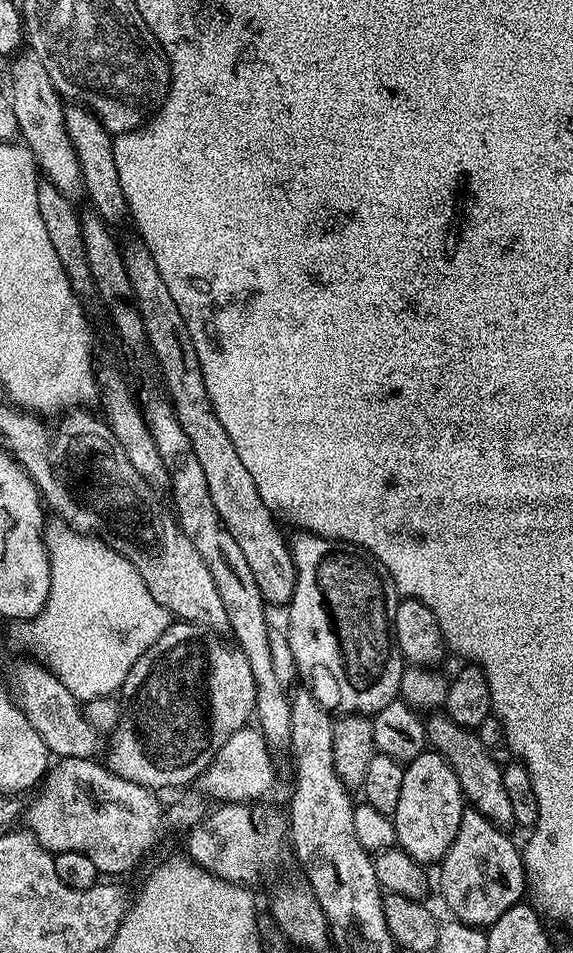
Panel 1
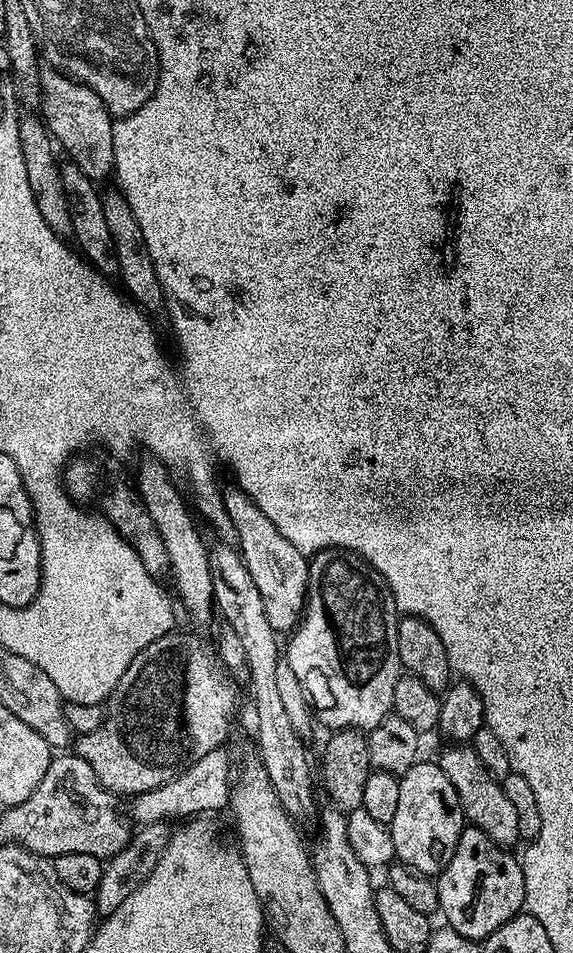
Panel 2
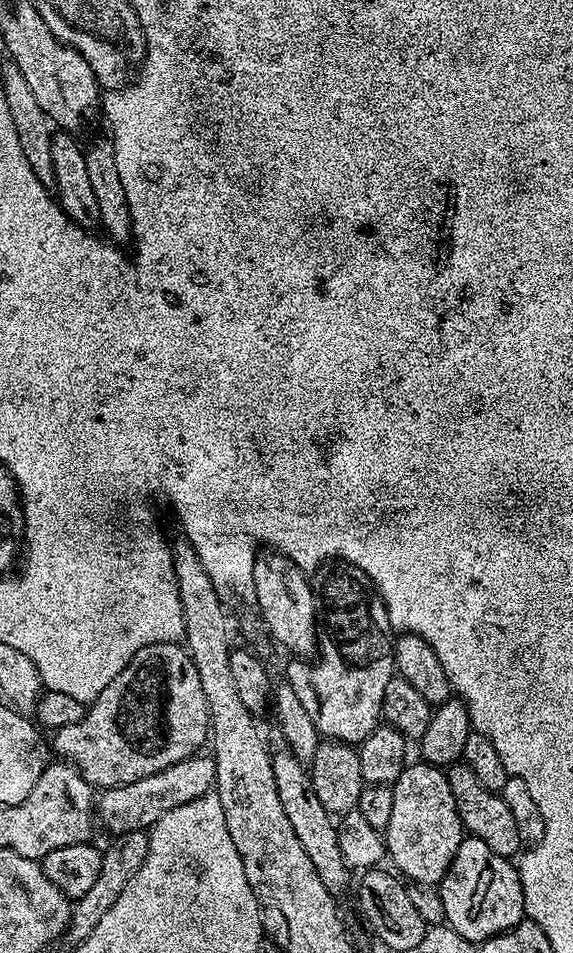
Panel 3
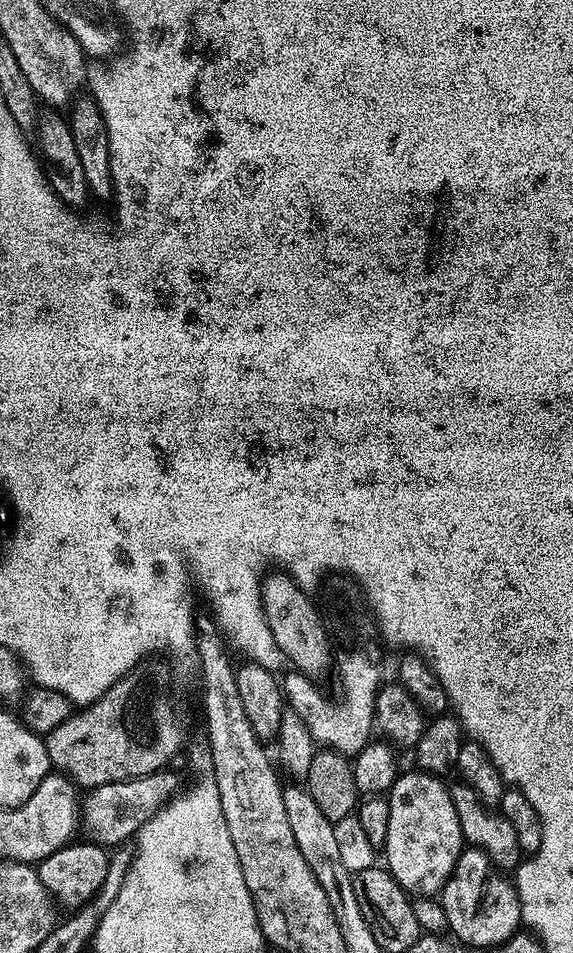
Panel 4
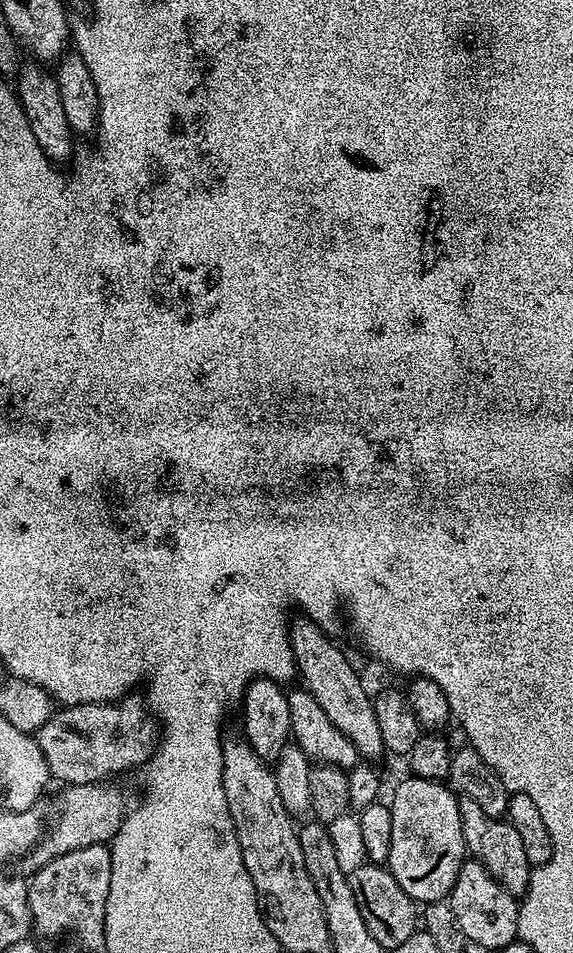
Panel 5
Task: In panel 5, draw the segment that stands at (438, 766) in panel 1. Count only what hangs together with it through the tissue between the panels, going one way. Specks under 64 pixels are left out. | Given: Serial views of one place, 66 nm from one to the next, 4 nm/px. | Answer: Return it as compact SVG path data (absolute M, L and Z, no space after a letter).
M406 778L393 790L390 799L392 829L386 868L411 900L425 906L443 901L452 893L458 870L466 859L460 800L439 781Z

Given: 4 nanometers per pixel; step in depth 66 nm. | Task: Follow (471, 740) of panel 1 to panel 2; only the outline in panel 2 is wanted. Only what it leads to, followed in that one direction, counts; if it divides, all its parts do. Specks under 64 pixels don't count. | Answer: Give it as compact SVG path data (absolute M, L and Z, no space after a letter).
M464 742L453 743L438 757L438 763L454 786L454 791L458 793L465 821L471 827L482 830L482 834L486 834L499 848L511 849L512 844L521 843L518 834L518 809L512 805L510 798L506 798L503 783L494 774L490 774L486 766L482 766L482 758L478 758L471 746Z

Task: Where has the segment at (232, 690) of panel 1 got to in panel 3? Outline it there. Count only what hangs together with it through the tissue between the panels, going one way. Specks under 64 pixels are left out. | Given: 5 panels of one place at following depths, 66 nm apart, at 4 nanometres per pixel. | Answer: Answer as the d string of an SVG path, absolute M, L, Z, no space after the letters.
M180 642L151 644L138 650L122 674L118 674L118 678L114 678L114 682L110 682L110 686L106 686L106 690L102 690L102 694L91 701L82 719L55 729L51 736L51 751L55 755L57 752L60 755L57 757L63 763L77 768L84 781L96 790L117 788L150 778L150 774L158 774L158 770L166 770L199 753L203 749L200 747L209 743L210 725L206 694L202 690L191 652Z

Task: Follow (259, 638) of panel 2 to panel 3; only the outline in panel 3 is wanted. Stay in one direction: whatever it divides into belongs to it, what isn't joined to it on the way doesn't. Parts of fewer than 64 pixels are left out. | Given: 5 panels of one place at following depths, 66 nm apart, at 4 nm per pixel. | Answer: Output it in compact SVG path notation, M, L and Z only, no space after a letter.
M291 754L273 755L274 786L278 786L278 798L282 801L282 811L290 821L294 834L298 834L298 842L302 842L302 850L306 850L310 862L314 862L314 870L318 870L318 878L326 885L326 890L337 898L343 898L348 892L348 883L353 883L354 876L348 864L342 858L342 849L338 847L337 821L328 815L326 806L318 802L318 794L314 794L309 769L305 761L294 758Z

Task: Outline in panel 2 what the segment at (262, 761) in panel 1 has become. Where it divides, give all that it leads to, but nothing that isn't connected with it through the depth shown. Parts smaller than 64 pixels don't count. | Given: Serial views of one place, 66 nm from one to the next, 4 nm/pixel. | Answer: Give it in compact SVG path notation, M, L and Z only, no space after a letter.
M221 746L210 750L206 758L198 758L189 768L177 774L173 780L154 788L139 792L137 796L131 797L132 804L131 819L137 825L158 824L171 821L171 816L184 816L180 818L196 818L201 814L212 814L219 808L228 808L228 796L232 792L232 781L234 779L234 764L228 757L227 747Z

